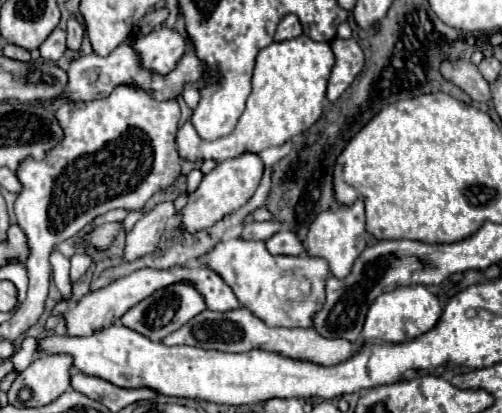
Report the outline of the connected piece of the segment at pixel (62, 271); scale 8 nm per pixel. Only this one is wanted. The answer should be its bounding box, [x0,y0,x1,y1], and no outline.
[49,250,72,299]

